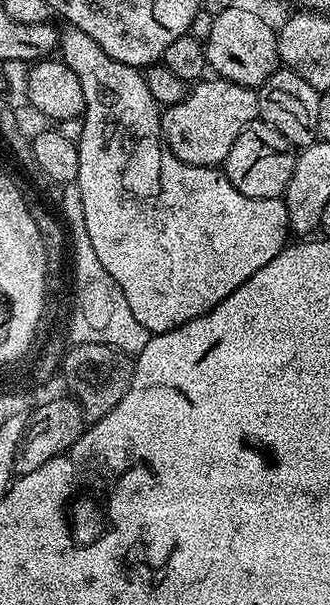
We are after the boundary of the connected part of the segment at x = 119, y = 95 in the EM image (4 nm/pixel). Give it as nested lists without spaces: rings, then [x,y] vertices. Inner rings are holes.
[[[71,25],[60,31],[58,44],[63,63],[74,69],[82,85],[84,128],[78,141],[78,177],[75,186],[82,197],[86,233],[98,261],[114,277],[130,305],[130,313],[150,333],[173,331],[194,317],[202,317],[218,301],[230,297],[266,261],[274,261],[290,239],[283,198],[246,197],[230,185],[223,170],[186,165],[174,157],[160,132],[161,104],[146,89],[143,74],[122,61],[114,61],[87,33]]]

